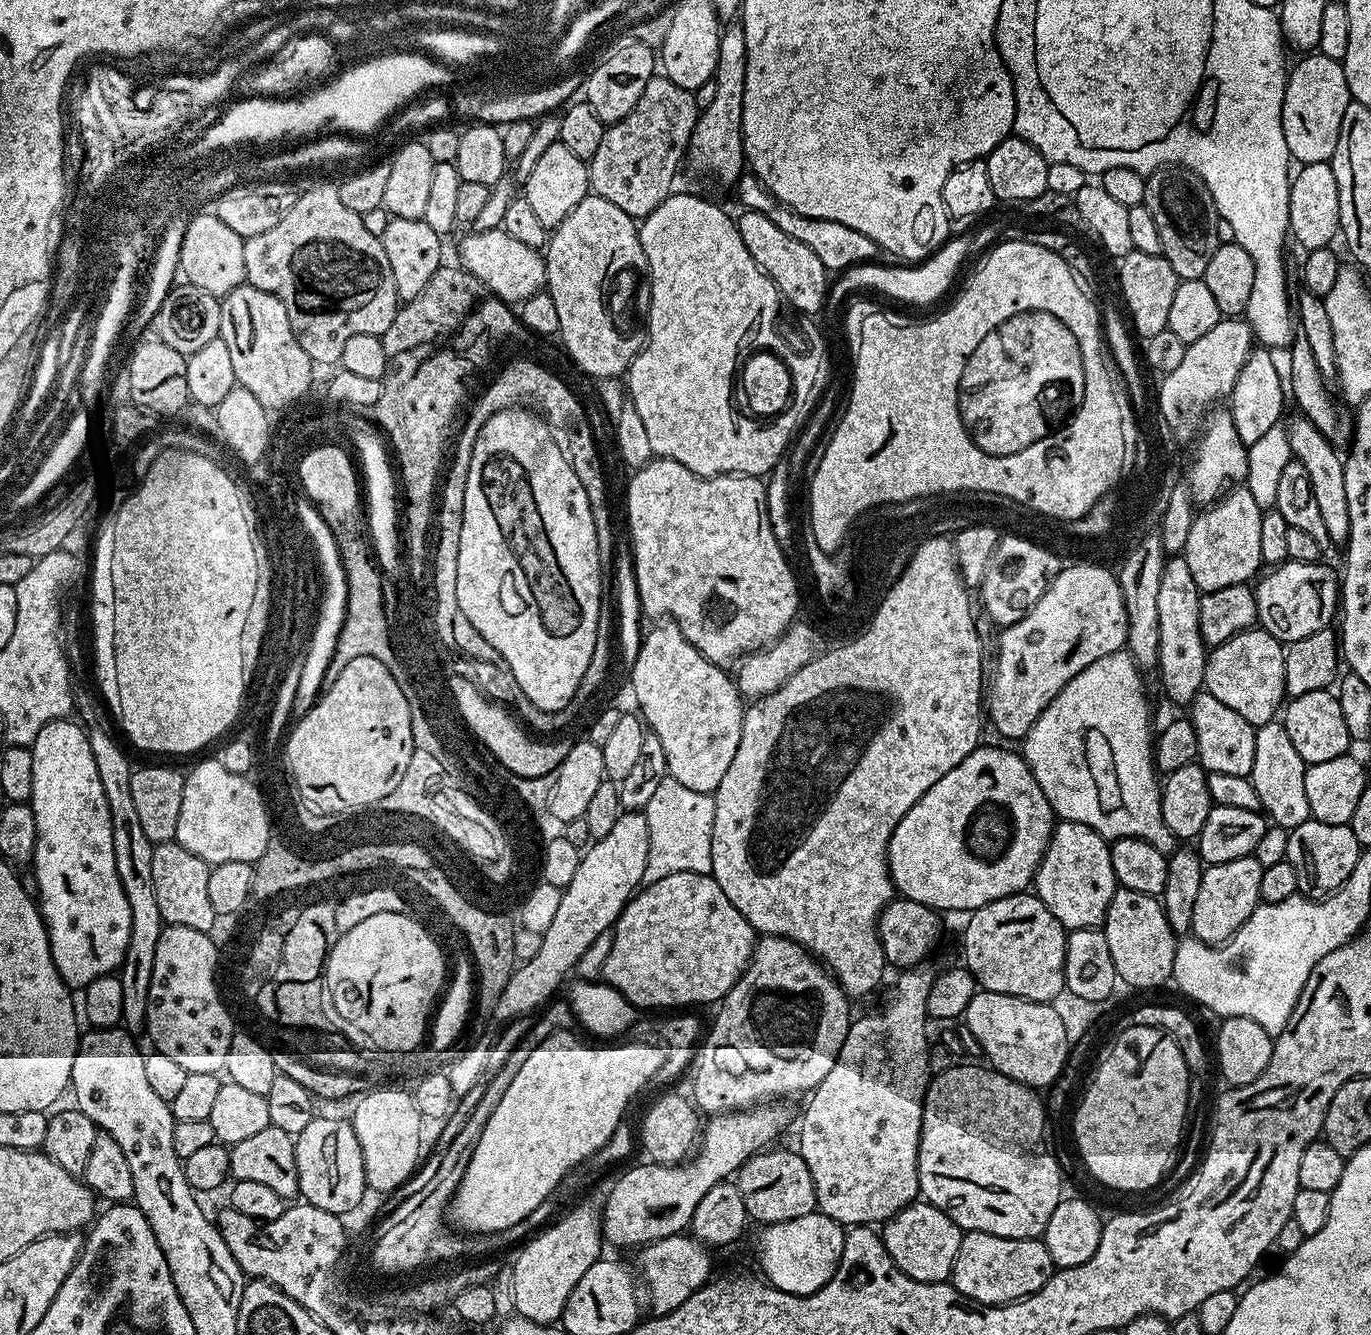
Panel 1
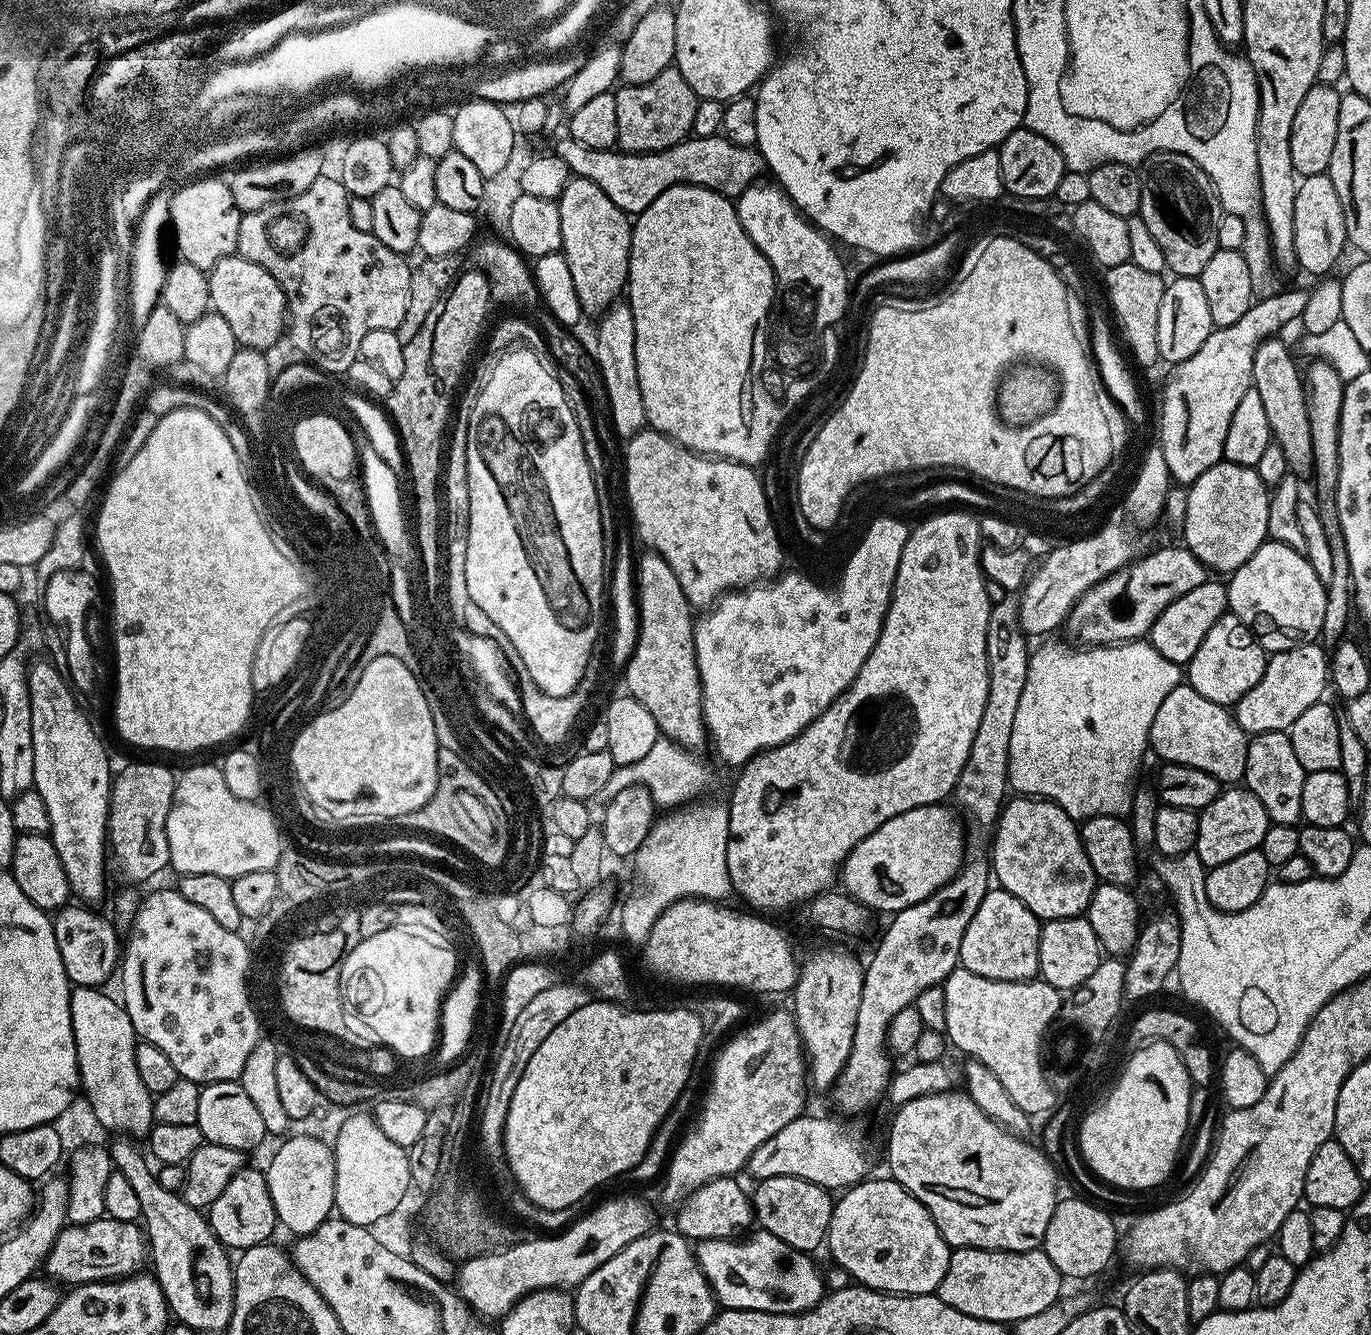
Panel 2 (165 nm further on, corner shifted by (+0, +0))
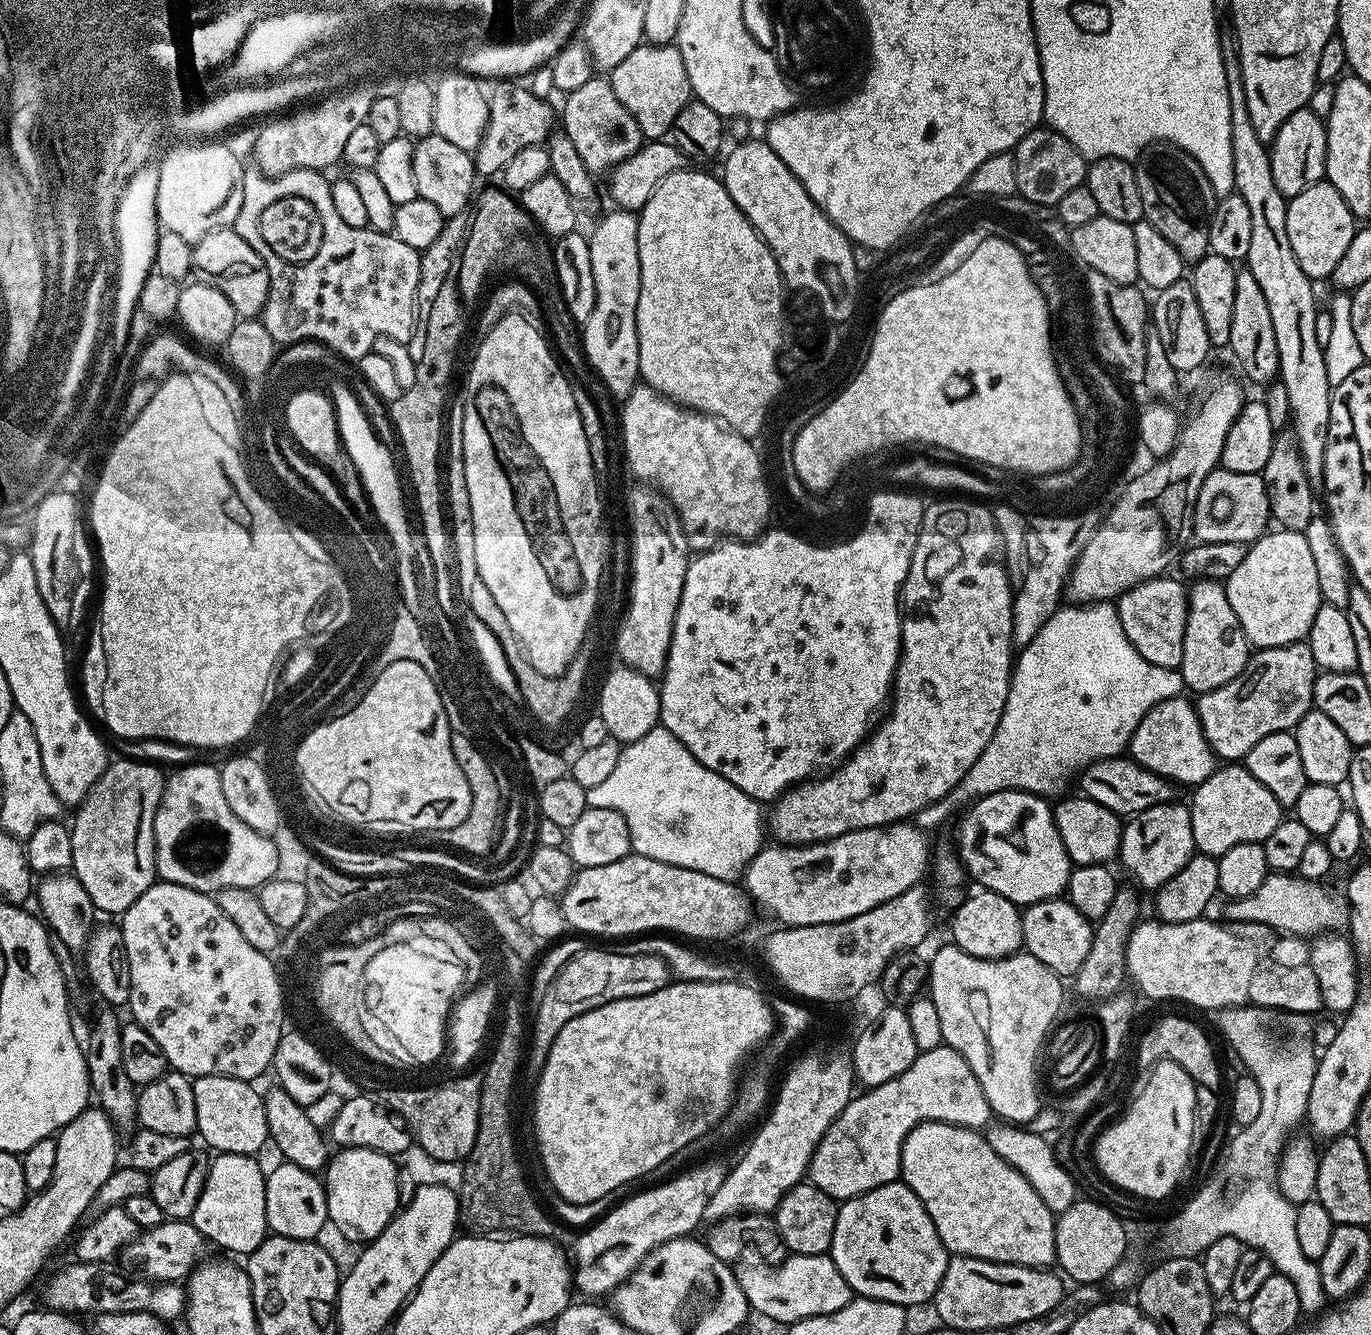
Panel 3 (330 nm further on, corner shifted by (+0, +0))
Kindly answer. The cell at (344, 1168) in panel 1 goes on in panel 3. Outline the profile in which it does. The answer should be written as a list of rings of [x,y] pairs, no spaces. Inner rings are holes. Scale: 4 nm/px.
[[[280,1162],[266,1176],[266,1222],[269,1233],[295,1240],[316,1240],[324,1224],[326,1228],[329,1223],[328,1193],[321,1177],[302,1170],[302,1166]]]

